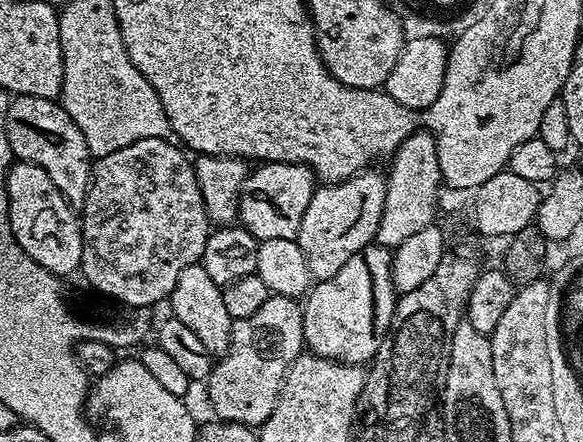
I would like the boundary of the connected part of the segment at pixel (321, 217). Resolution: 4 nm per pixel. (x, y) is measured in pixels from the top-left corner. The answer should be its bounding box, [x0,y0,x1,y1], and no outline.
[296,167,385,282]

